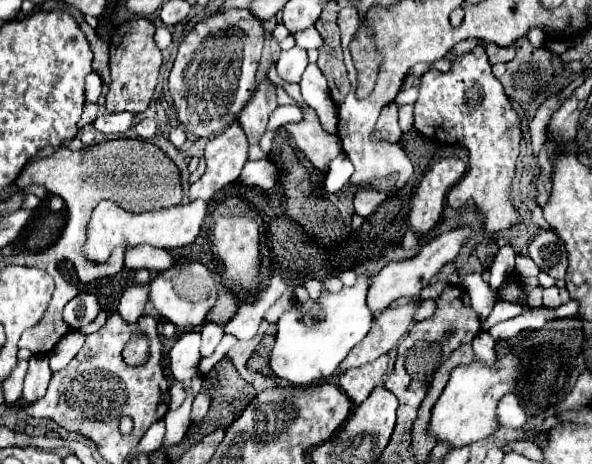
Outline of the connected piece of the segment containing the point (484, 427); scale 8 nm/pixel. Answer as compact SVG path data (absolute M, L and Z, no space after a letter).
M507 354L503 358L497 358L493 366L471 362L467 366L457 366L451 372L451 378L437 400L431 416L431 428L429 432L443 442L453 444L455 448L473 444L477 440L483 440L499 430L499 416L497 406L505 394L515 392L517 380L521 376L521 358L517 354Z

